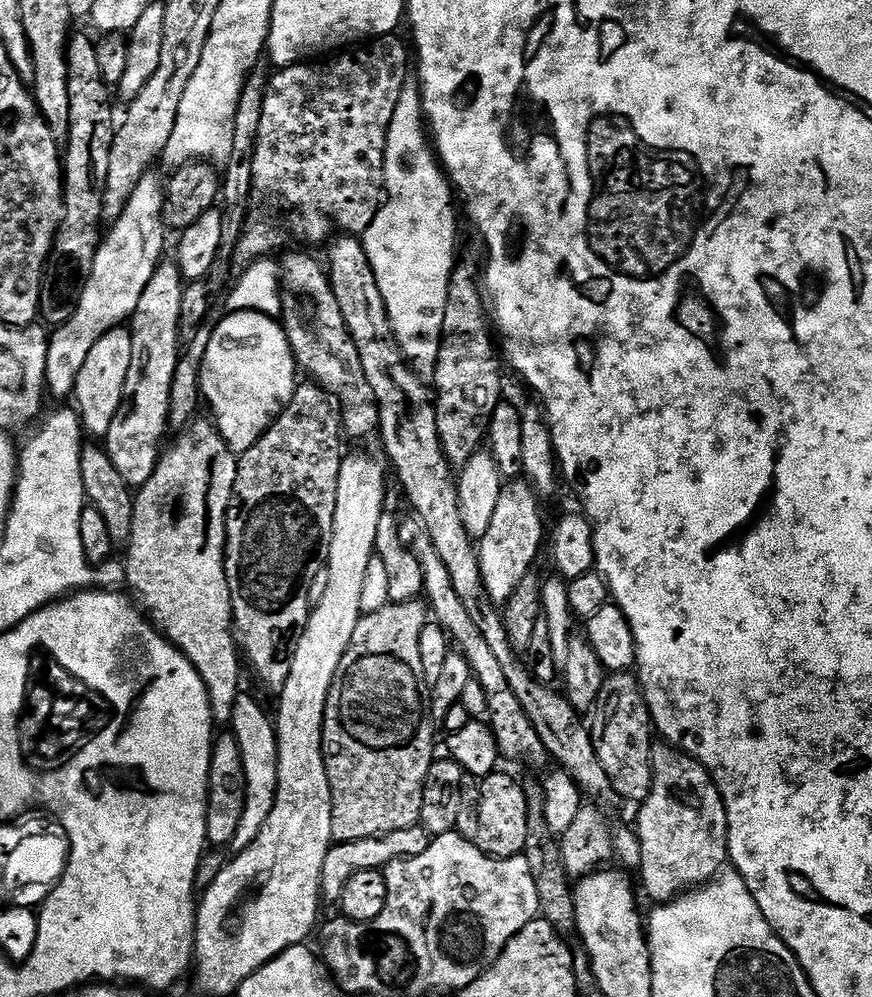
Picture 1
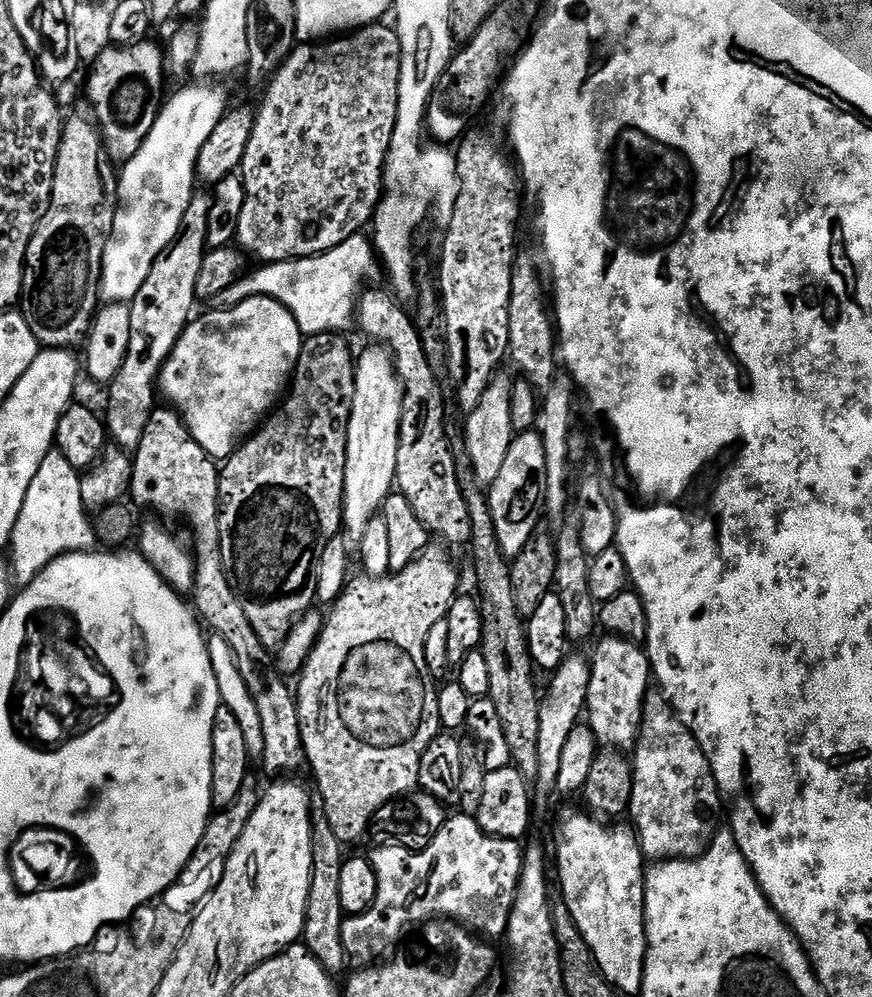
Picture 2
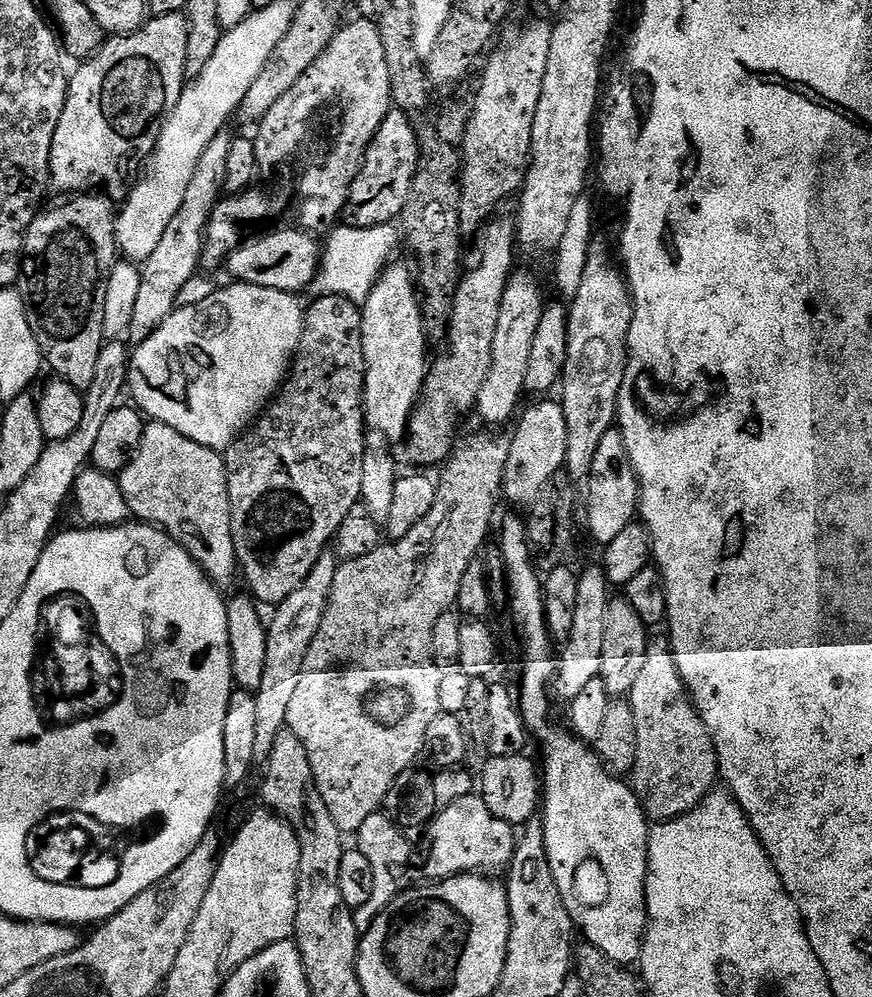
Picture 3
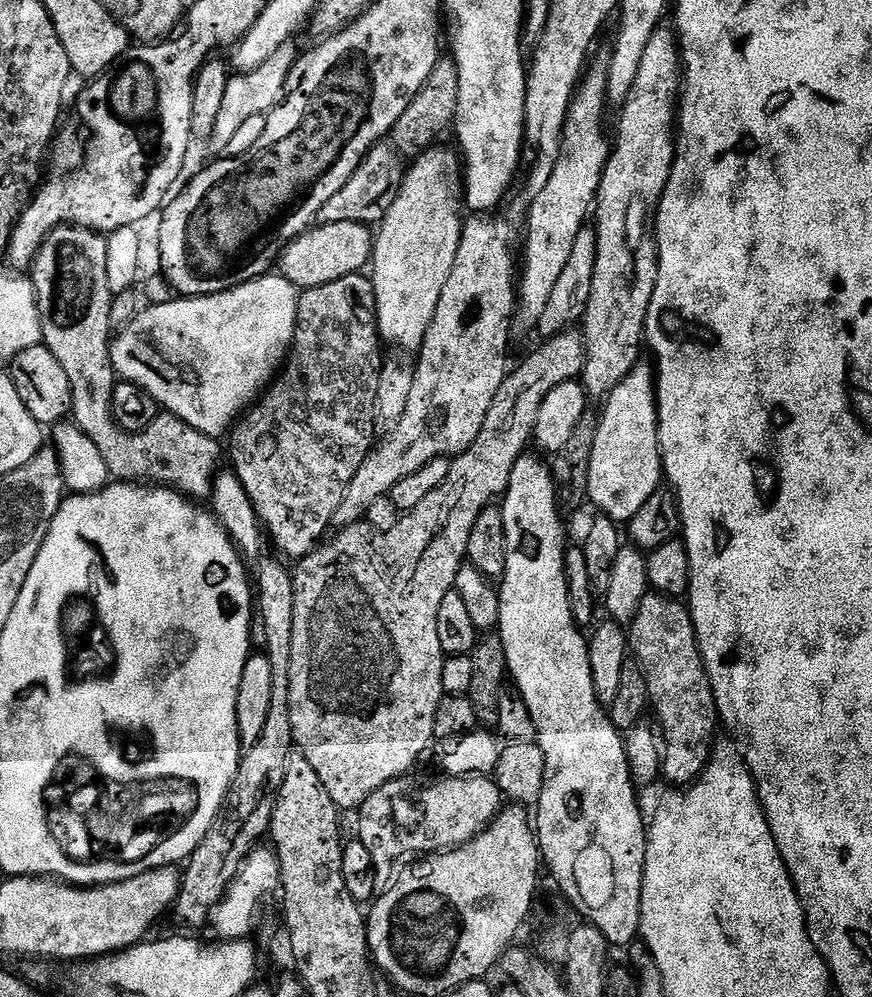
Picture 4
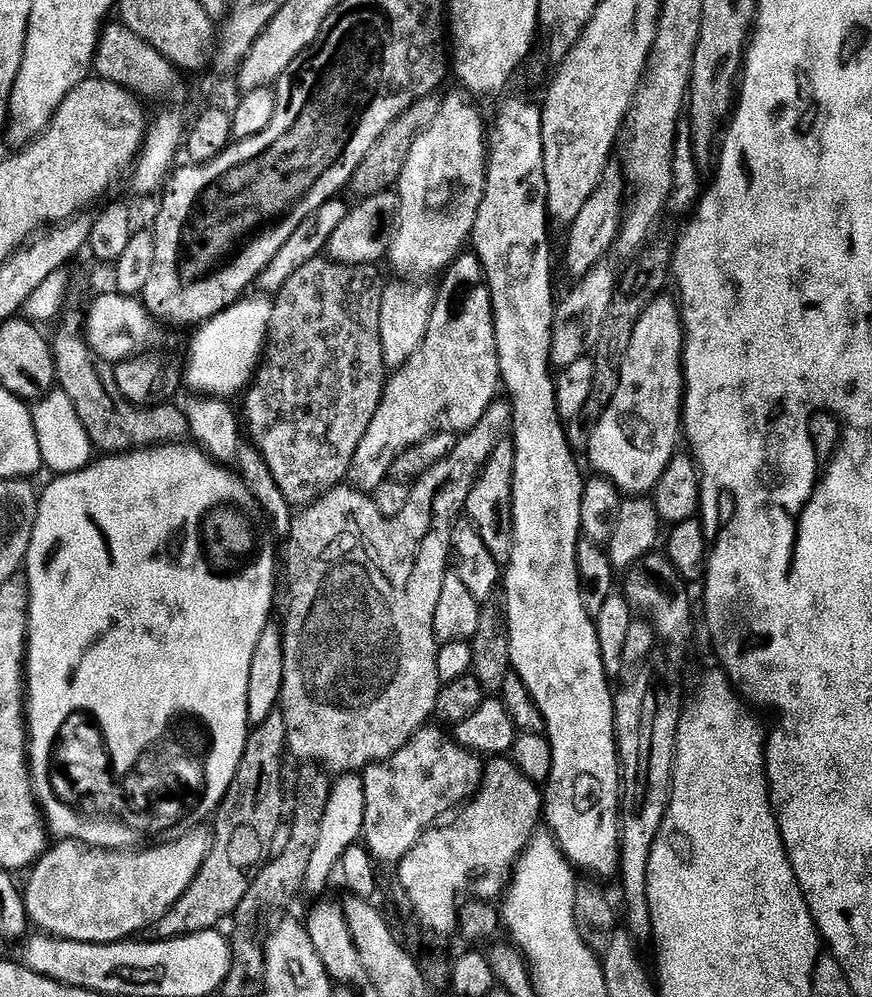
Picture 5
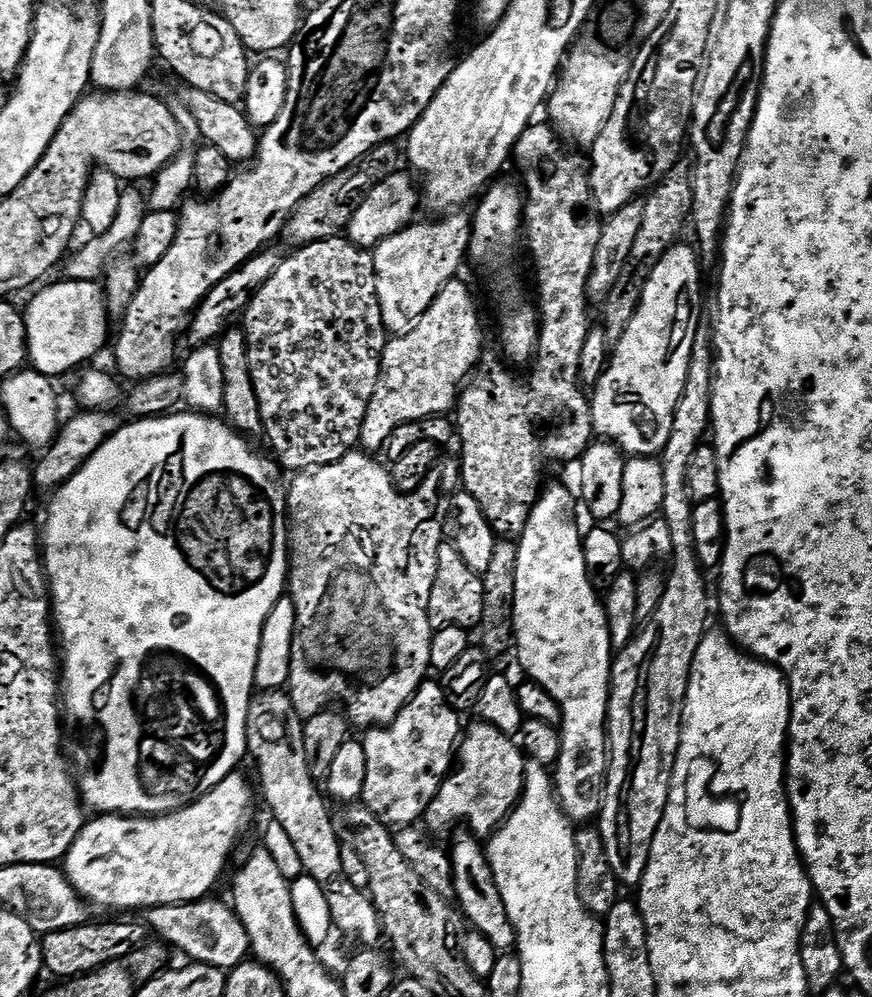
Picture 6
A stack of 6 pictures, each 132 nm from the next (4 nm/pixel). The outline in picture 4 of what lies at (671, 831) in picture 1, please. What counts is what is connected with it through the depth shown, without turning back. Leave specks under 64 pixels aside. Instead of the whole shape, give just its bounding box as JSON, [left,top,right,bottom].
[626,594,718,786]

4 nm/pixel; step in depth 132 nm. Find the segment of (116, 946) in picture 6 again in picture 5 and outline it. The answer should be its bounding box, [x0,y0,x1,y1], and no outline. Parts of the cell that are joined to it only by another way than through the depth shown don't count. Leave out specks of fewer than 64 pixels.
[154,710,287,940]

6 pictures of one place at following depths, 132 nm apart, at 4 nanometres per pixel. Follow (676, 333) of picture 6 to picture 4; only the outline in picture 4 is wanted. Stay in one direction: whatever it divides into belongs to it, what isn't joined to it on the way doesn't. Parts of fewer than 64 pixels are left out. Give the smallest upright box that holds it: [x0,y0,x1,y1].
[588,362,662,522]

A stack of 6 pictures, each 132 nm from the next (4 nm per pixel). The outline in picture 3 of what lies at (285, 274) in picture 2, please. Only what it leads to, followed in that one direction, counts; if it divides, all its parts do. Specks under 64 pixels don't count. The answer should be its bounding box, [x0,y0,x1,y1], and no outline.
[311,223,402,304]

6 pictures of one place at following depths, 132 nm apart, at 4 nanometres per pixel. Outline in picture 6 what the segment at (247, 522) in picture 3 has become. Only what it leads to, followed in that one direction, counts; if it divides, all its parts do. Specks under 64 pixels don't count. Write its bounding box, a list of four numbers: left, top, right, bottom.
[242,235,390,470]

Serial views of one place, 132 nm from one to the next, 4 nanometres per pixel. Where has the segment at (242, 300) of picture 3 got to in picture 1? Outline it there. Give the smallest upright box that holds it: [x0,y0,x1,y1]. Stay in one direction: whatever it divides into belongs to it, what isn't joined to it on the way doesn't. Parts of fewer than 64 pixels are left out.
[202,311,298,454]

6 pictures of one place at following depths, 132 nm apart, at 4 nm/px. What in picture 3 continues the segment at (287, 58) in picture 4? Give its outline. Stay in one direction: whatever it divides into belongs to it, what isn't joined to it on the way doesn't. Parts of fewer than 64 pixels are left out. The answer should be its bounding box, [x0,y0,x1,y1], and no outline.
[126,131,233,342]

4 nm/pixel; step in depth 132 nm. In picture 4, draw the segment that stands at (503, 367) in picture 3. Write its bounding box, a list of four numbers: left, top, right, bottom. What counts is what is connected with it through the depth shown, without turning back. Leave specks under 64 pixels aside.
[514,67,610,333]

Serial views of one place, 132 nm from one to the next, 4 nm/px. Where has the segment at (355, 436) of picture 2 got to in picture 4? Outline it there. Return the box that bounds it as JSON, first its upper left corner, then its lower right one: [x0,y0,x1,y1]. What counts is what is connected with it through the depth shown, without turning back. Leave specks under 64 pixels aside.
[370,146,466,354]

